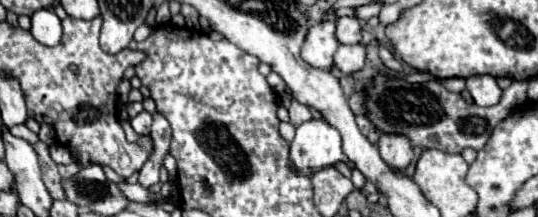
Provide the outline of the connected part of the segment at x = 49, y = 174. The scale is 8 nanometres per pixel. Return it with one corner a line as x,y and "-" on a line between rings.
36,144
36,152
38,152
38,162
40,162
40,170
42,170
42,180
50,192
50,196
54,200
64,200
64,190
62,190
62,176
58,172
58,166
52,162
50,154
48,154
48,146
46,144

